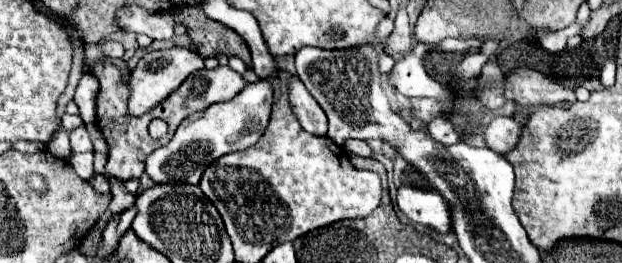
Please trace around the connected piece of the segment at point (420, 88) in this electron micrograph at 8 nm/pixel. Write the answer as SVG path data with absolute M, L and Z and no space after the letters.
M425 43L415 45L413 53L409 53L407 57L403 57L395 63L395 67L389 75L389 83L405 97L433 97L433 99L437 99L447 109L445 115L449 115L453 103L451 103L447 87L443 87L441 83L435 83L423 67L425 53L433 51L433 49L437 51L439 47L425 45Z

